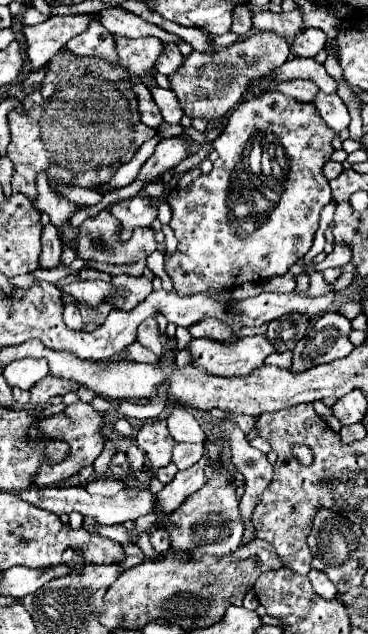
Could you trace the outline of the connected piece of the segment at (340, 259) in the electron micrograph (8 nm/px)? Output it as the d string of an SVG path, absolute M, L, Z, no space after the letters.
M334 246L334 250L332 250L322 262L318 262L314 268L316 268L318 272L322 272L322 270L326 270L326 268L344 266L344 264L348 264L348 262L350 262L350 250L348 250L348 248L338 248L338 246Z

